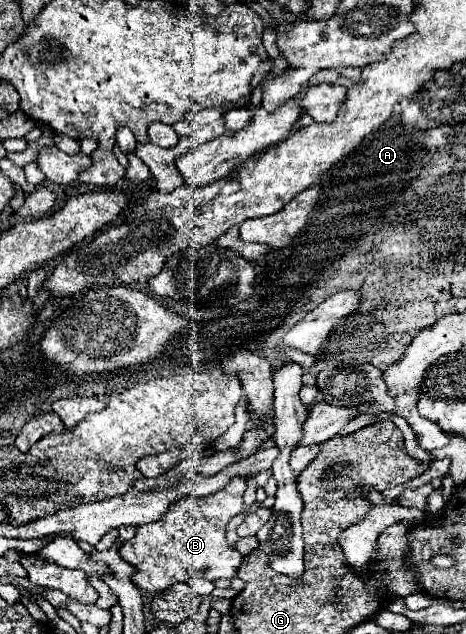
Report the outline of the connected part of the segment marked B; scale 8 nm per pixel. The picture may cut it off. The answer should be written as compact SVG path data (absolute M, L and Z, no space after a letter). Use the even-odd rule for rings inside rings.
M232 478L224 490L208 498L182 498L174 502L158 522L138 526L134 538L124 542L118 550L120 556L136 568L134 584L140 590L156 594L190 578L206 578L212 582L218 578L234 578L242 556L226 544L224 530L230 518L242 512L244 490L246 482L242 478Z

